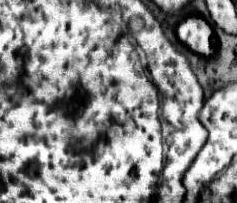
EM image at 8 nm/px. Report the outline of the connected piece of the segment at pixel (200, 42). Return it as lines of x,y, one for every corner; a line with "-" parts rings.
187,16
175,30
177,38
193,52
201,54
201,56
211,56
215,52
213,48
213,28
209,26
207,20
203,18
195,18
195,16

